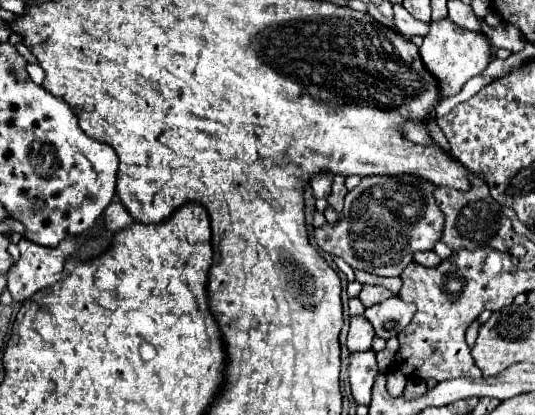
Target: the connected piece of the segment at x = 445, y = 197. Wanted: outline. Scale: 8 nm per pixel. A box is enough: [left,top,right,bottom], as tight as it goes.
[436,174,516,252]

